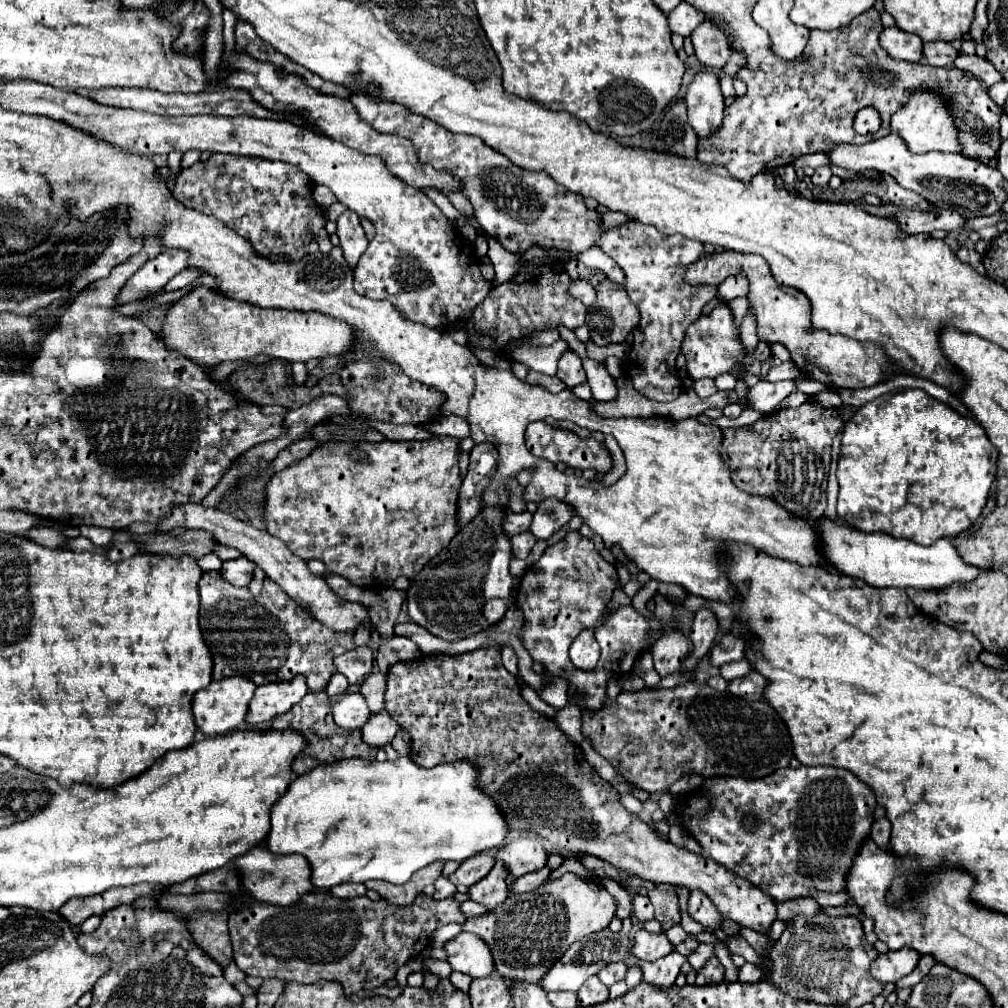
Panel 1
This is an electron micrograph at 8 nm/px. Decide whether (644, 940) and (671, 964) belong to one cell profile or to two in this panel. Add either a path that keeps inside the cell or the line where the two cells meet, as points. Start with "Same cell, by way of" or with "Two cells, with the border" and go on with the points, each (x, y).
Two cells, with the border (633, 955), (639, 960), (654, 962), (663, 956), (667, 956), (667, 954), (674, 950)

